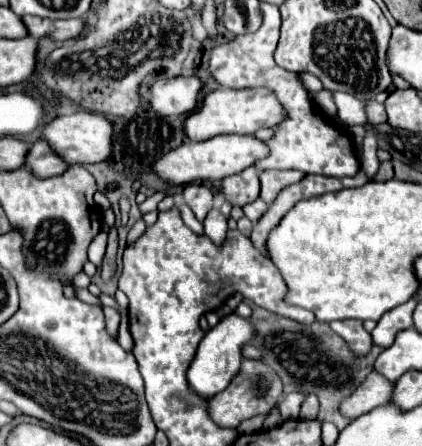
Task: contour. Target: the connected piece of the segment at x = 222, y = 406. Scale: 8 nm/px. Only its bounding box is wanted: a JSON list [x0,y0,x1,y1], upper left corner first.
[208,360,282,428]

